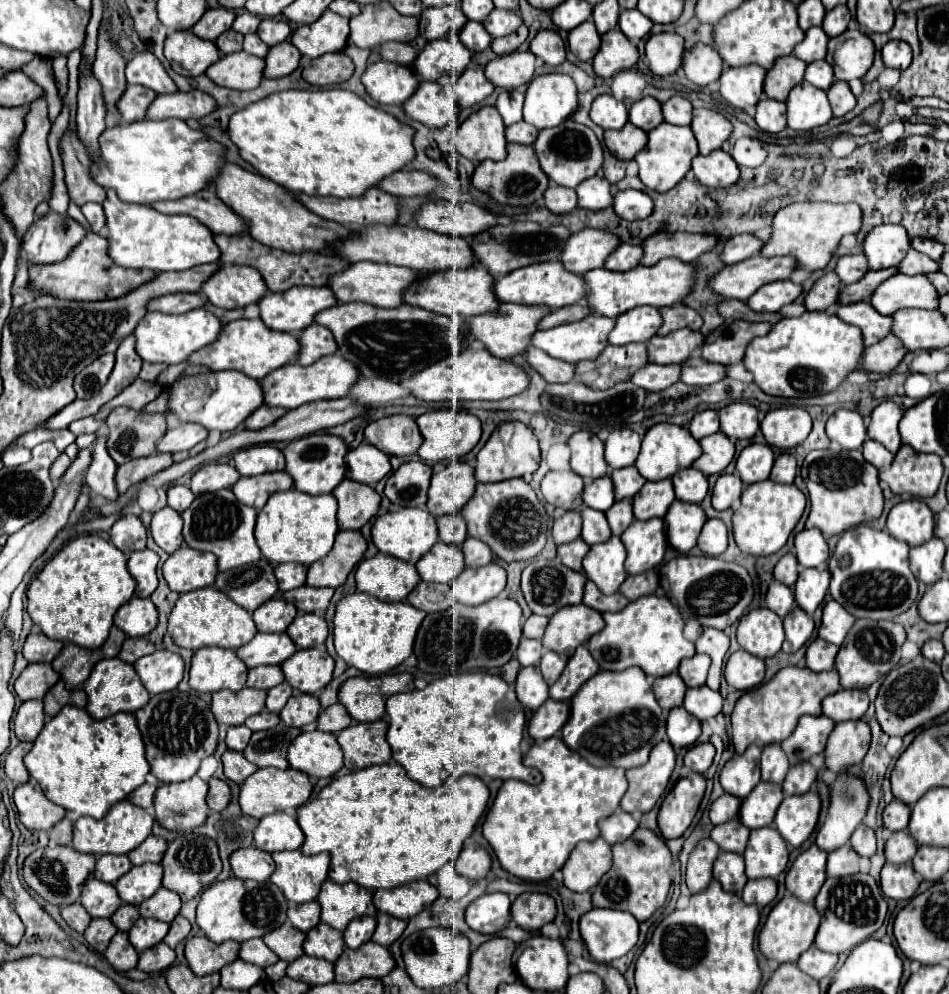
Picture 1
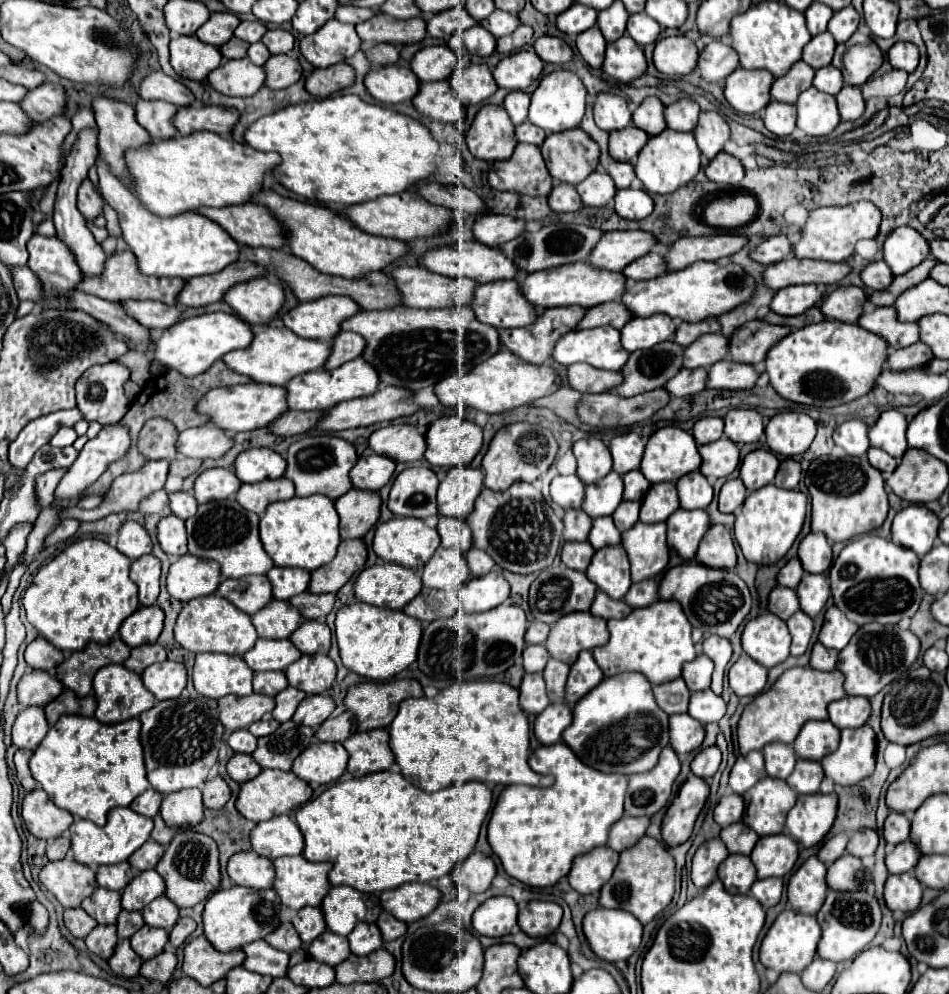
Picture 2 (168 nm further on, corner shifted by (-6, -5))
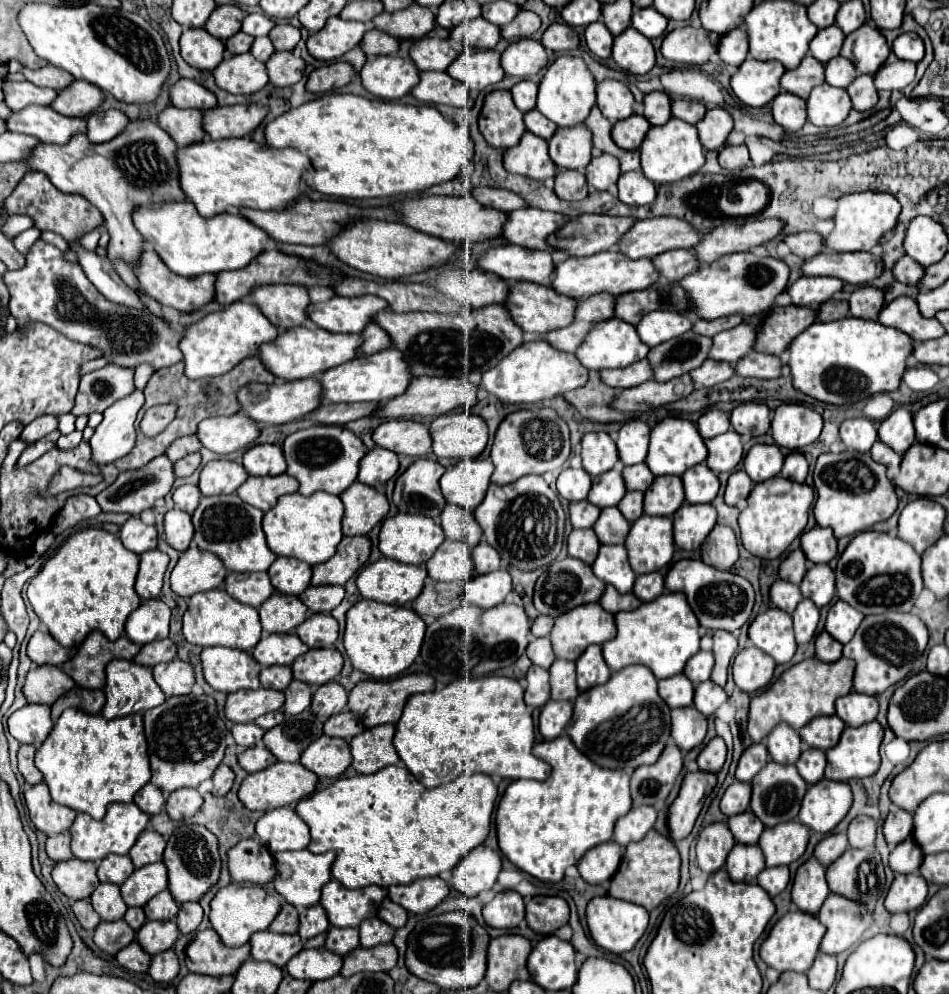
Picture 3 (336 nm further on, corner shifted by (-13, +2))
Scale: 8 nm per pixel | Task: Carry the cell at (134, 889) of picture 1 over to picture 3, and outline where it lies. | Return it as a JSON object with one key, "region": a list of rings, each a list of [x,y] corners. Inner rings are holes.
{"region":[[[157,862],[135,870],[125,880],[125,884],[121,884],[121,896],[127,906],[143,906],[165,888],[167,888],[167,868],[163,866],[163,862]]]}

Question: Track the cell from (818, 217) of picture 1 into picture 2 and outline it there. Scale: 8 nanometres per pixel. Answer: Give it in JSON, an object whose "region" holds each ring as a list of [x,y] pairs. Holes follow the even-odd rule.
{"region":[[[858,201],[846,207],[820,207],[810,211],[806,225],[800,229],[802,231],[800,241],[792,245],[792,253],[798,259],[808,257],[808,259],[842,263],[854,253],[854,245],[860,239],[874,239],[878,227],[880,227],[880,211],[868,201]]]}

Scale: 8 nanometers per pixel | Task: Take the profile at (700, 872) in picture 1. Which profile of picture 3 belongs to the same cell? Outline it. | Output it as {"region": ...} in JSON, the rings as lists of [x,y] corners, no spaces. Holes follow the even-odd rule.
{"region":[[[725,822],[709,824],[697,840],[697,866],[707,874],[721,870],[733,844],[733,834]]]}

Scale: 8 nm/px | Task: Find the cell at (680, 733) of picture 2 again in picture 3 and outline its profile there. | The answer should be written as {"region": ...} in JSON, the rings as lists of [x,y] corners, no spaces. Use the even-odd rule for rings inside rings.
{"region":[[[673,708],[671,710],[671,736],[681,750],[699,746],[707,732],[707,718],[695,708]]]}

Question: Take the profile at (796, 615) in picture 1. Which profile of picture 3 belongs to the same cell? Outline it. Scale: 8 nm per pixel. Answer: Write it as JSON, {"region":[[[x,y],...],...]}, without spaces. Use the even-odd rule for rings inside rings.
{"region":[[[803,598],[797,604],[797,610],[793,612],[797,644],[807,644],[815,636],[817,622],[819,622],[819,608],[809,598]]]}

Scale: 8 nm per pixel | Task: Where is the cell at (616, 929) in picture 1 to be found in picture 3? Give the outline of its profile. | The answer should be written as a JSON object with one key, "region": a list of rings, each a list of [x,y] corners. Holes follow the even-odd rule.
{"region":[[[597,896],[591,898],[591,902],[587,904],[587,928],[591,938],[595,940],[595,944],[613,954],[623,954],[633,950],[637,940],[647,930],[647,924],[649,924],[649,912],[641,906],[633,906],[631,902],[613,900],[609,896]]]}

